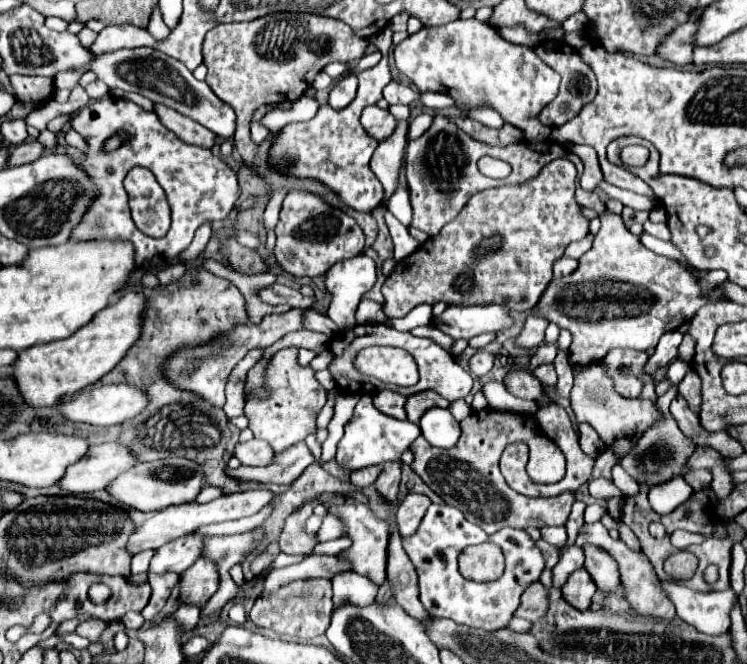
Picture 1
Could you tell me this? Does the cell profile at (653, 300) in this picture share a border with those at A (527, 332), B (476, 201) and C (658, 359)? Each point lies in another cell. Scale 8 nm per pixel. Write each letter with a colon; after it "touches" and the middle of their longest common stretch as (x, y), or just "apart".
A: touches (540, 317)
B: touches (541, 294)
C: touches (663, 334)

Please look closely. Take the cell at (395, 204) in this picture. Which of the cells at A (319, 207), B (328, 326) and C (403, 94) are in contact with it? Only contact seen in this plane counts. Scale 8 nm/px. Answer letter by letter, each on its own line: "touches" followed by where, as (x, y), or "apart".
A: apart
B: apart
C: apart

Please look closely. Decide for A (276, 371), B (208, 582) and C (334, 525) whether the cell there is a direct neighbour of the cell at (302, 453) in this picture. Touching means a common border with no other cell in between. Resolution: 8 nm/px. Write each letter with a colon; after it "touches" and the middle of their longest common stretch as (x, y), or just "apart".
A: touches (290, 447)
B: apart
C: apart

